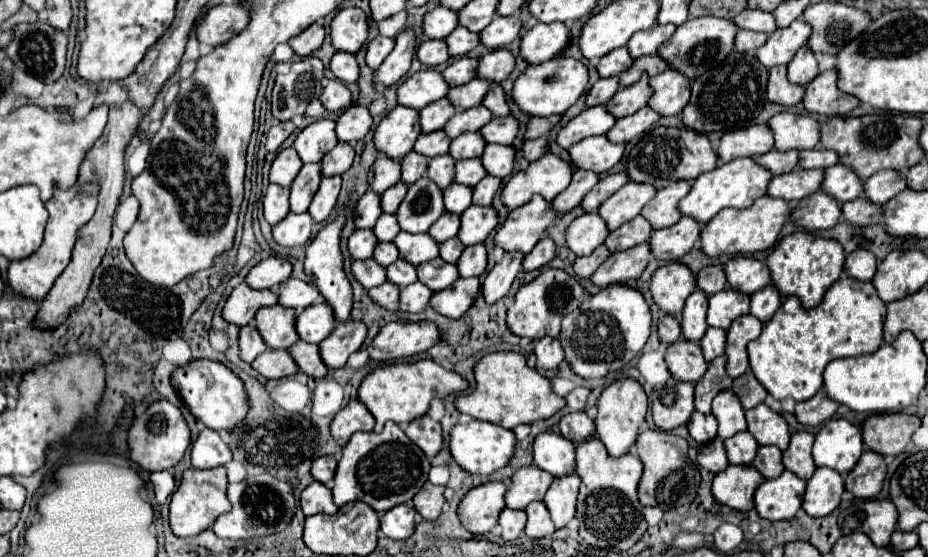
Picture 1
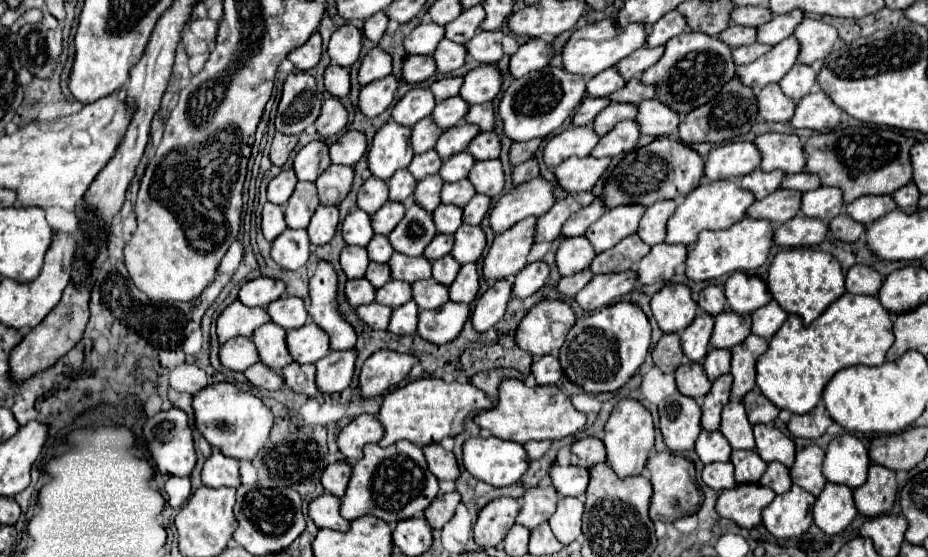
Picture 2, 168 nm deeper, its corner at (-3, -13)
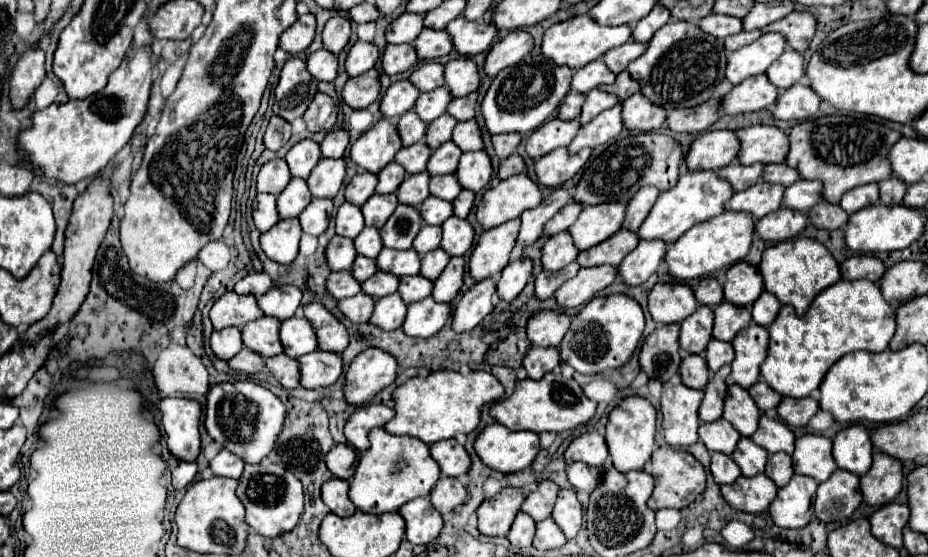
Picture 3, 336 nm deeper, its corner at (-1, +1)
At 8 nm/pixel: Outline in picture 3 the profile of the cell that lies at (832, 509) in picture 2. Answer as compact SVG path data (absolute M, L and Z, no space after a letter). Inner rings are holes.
M836 470L818 486L814 512L822 522L842 522L852 516L860 502L860 478L848 470Z

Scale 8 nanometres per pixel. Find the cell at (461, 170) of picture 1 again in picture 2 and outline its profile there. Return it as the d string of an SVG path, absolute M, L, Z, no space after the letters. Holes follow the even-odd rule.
M464 178L460 182L444 184L440 198L444 204L456 204L456 206L464 208L464 204L468 204L468 200L472 200L474 194L476 194L476 188L472 188L472 182L468 178Z

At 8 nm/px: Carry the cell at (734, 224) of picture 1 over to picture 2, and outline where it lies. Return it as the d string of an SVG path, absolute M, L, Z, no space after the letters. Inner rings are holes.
M744 218L726 230L700 232L698 242L688 252L688 260L686 260L688 278L700 282L700 280L720 278L722 274L730 274L736 270L748 272L760 268L768 260L772 248L772 232L774 232L774 224L768 224L768 220L752 220L752 218Z

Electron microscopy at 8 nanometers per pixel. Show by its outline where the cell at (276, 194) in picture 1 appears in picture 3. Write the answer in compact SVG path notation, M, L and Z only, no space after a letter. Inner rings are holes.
M258 194L252 206L252 218L254 218L254 226L260 232L270 230L280 218L276 212L276 196L272 194Z

